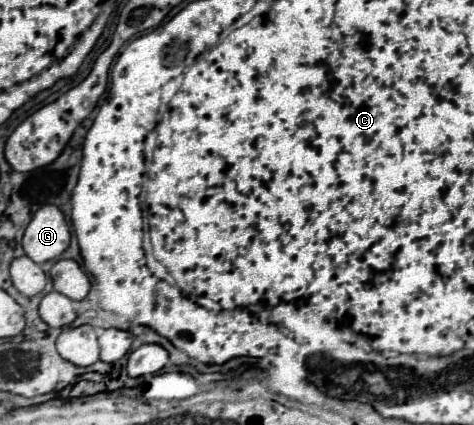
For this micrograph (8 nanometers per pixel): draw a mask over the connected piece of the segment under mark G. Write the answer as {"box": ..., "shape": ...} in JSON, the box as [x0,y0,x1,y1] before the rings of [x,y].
{"box":[23,205,71,263],"shape":[[[43,205],[31,219],[23,235],[23,249],[35,263],[57,259],[71,241],[69,225],[55,205]]]}

